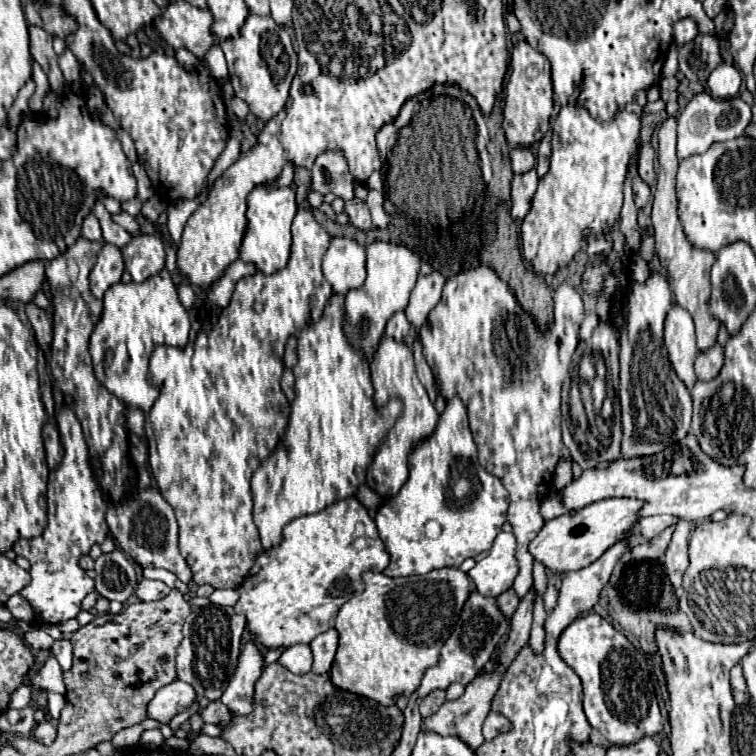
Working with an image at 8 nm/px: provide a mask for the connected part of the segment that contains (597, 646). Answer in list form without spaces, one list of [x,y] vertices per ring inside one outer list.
[[[586,614],[572,622],[558,640],[562,660],[580,676],[584,686],[584,714],[610,746],[636,744],[646,736],[656,736],[664,720],[654,694],[648,664],[640,650],[598,614]]]

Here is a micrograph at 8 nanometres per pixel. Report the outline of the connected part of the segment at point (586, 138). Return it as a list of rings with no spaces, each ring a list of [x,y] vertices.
[[[576,86],[568,104],[552,118],[552,160],[548,174],[538,182],[532,208],[522,220],[522,252],[538,274],[554,274],[582,248],[582,228],[600,232],[620,218],[622,184],[640,136],[640,116],[620,110],[614,120],[598,122],[578,104],[582,86]]]

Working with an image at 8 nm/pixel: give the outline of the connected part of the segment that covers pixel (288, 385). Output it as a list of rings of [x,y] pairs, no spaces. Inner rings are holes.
[[[284,370],[284,374],[282,374],[282,392],[286,394],[286,398],[288,400],[292,400],[294,398],[294,374],[292,374],[292,370]]]

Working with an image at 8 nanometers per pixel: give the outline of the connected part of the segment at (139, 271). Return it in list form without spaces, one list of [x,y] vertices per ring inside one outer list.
[[[140,234],[134,236],[130,244],[122,248],[122,258],[126,270],[132,274],[134,282],[144,282],[146,278],[158,274],[164,268],[166,252],[158,236]]]

